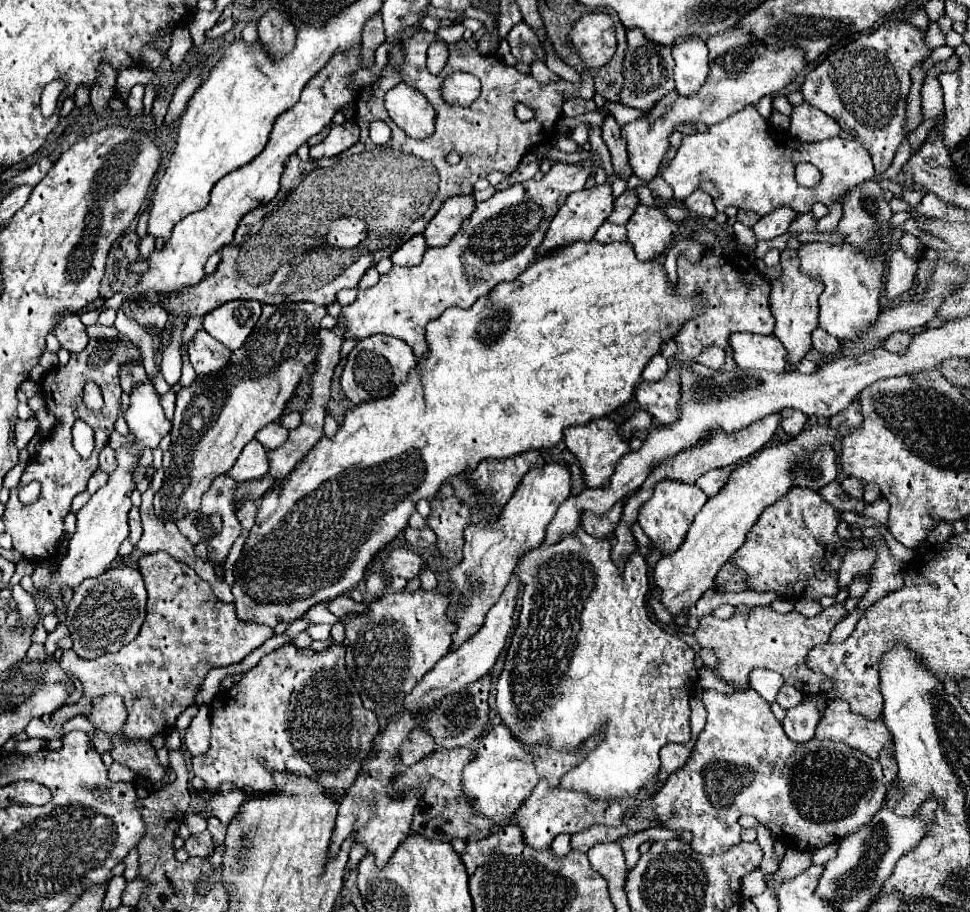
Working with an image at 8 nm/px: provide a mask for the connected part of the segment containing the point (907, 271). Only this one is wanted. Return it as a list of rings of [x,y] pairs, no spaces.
[[[897,246],[891,252],[889,260],[889,274],[885,280],[885,296],[887,300],[897,300],[901,298],[907,290],[911,290],[915,282],[915,272],[917,272],[917,262],[905,254],[901,246]]]

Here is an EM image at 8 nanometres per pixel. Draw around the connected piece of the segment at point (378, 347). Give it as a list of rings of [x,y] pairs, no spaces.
[[[387,334],[369,336],[369,338],[357,342],[357,346],[351,350],[351,354],[347,358],[347,364],[345,364],[345,370],[341,376],[343,392],[353,404],[389,396],[393,392],[393,388],[407,378],[409,370],[415,364],[417,364],[417,360],[405,342],[401,342],[393,336],[387,336]]]

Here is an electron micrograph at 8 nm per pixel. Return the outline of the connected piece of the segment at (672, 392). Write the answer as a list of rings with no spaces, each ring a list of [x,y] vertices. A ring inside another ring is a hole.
[[[670,367],[663,380],[637,384],[635,398],[643,410],[653,414],[661,424],[671,424],[677,420],[677,402],[679,402],[679,374]]]

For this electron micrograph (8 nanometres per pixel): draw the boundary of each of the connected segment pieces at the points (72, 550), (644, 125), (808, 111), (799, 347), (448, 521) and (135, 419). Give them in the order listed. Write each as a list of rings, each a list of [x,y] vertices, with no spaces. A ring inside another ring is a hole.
[[[123,444],[115,450],[117,468],[109,474],[107,484],[103,488],[99,488],[91,496],[91,500],[77,512],[77,530],[69,542],[69,552],[59,562],[59,570],[55,572],[55,576],[51,580],[49,594],[41,592],[41,596],[51,600],[53,594],[61,592],[63,584],[67,584],[69,588],[75,588],[85,578],[93,578],[93,576],[103,574],[111,566],[111,562],[117,558],[117,550],[119,550],[121,542],[129,536],[129,510],[131,510],[129,496],[135,490],[133,470],[139,464],[139,456],[133,456],[129,452],[129,446],[131,444]]]
[[[739,28],[707,38],[707,48],[713,62],[709,66],[707,82],[703,84],[699,94],[683,98],[673,90],[663,100],[659,100],[647,116],[633,120],[631,124],[625,124],[621,128],[621,134],[627,142],[629,164],[633,168],[633,174],[645,182],[655,178],[659,164],[669,148],[669,136],[681,124],[703,122],[711,126],[715,122],[721,122],[729,118],[733,112],[739,112],[745,106],[759,102],[763,96],[777,94],[789,82],[793,82],[793,78],[807,66],[805,50],[797,50],[793,46],[775,50],[759,42],[751,32],[745,32]],[[741,54],[743,54],[743,60],[741,60]]]
[[[803,102],[801,106],[793,108],[789,132],[801,142],[819,142],[825,138],[839,136],[841,128],[833,118],[823,114],[819,108]]]
[[[783,250],[781,252],[781,266],[783,266],[783,276],[779,280],[771,282],[771,314],[775,318],[775,328],[773,336],[785,346],[787,350],[787,370],[793,372],[801,358],[811,350],[811,332],[817,328],[817,318],[819,318],[819,306],[817,306],[817,296],[821,294],[821,282],[809,276],[803,276],[799,270],[799,258],[795,250]]]
[[[449,484],[443,486],[441,498],[431,500],[427,522],[437,534],[437,550],[449,560],[463,560],[463,530],[471,524],[471,508],[459,502]]]
[[[151,376],[133,386],[129,394],[129,408],[123,418],[129,426],[129,434],[135,436],[131,444],[139,450],[157,448],[161,438],[171,432],[171,420],[167,420],[163,412],[161,394],[155,390]]]

